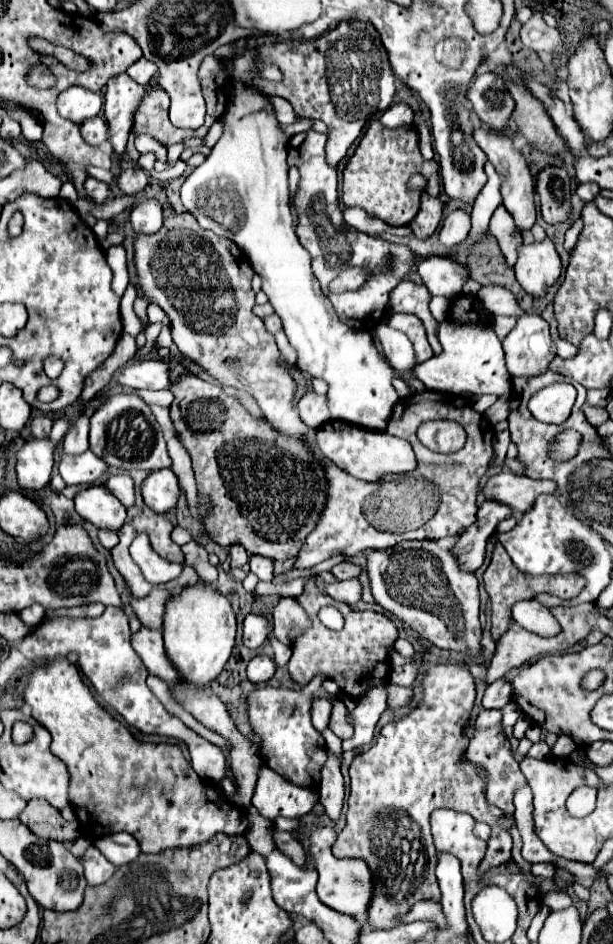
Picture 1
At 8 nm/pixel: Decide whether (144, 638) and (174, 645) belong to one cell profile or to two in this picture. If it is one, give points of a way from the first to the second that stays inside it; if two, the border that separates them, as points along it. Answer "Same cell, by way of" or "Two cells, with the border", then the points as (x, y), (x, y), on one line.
Two cells, with the border (162, 630), (166, 656), (168, 657), (170, 664), (173, 664), (174, 670), (178, 673), (178, 678), (176, 681)

